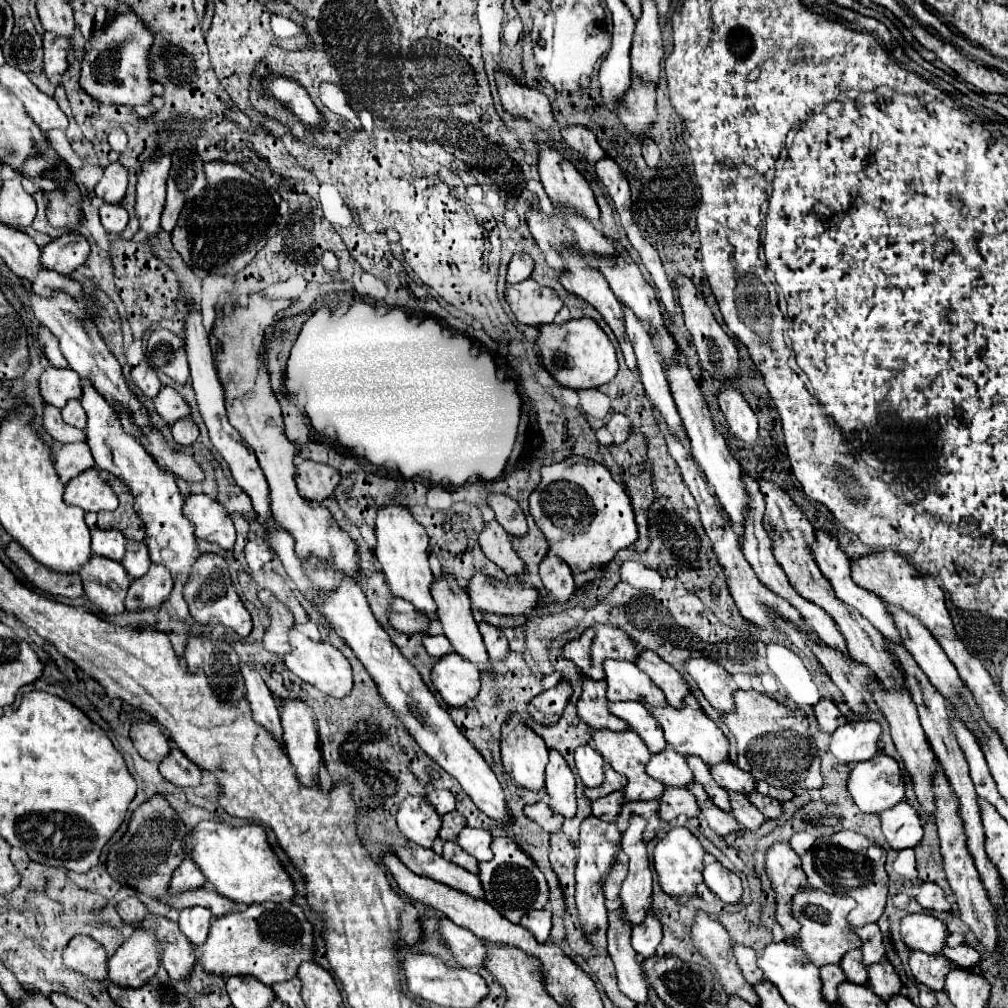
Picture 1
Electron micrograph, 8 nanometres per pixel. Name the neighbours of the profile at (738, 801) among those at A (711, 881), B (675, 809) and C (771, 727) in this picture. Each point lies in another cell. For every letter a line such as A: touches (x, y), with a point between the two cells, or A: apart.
A: apart
B: apart
C: apart

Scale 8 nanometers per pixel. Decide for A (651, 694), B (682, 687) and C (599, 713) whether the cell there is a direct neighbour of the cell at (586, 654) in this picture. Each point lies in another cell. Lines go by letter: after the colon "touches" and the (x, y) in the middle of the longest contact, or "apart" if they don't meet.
A: touches (614, 659)
B: touches (639, 655)
C: touches (594, 679)

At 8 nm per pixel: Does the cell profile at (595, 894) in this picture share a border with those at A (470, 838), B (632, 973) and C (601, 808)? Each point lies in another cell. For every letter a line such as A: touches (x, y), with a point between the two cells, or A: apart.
A: apart
B: touches (606, 929)
C: touches (602, 819)

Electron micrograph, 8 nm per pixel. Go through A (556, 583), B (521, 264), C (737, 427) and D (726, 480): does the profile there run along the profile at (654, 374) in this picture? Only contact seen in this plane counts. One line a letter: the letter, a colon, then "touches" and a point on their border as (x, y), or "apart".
A: apart
B: apart
C: apart
D: touches (675, 406)

